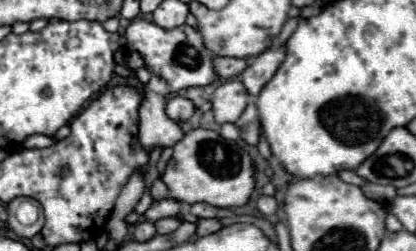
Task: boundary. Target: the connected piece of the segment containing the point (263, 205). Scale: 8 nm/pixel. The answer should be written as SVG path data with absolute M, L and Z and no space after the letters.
M259 196L257 198L257 210L263 214L263 216L269 216L277 210L277 200L273 196Z

